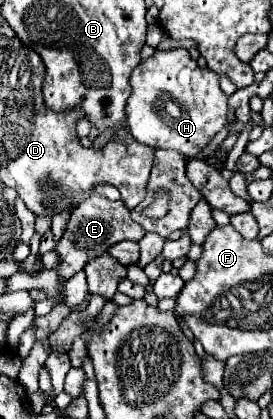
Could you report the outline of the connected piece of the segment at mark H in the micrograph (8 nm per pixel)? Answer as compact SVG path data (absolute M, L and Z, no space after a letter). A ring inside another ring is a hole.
M168 49L156 51L150 59L142 61L130 75L132 95L126 103L128 113L128 129L130 135L148 147L154 149L174 149L186 157L196 157L212 137L224 127L228 113L228 97L222 93L218 85L218 75L208 67L200 67L188 53L188 49Z

